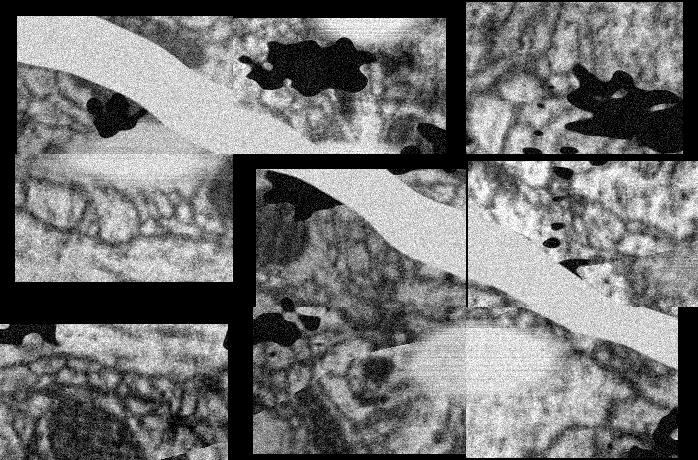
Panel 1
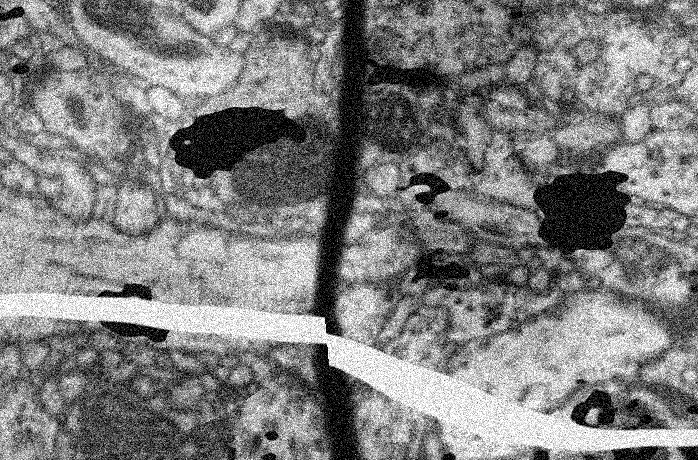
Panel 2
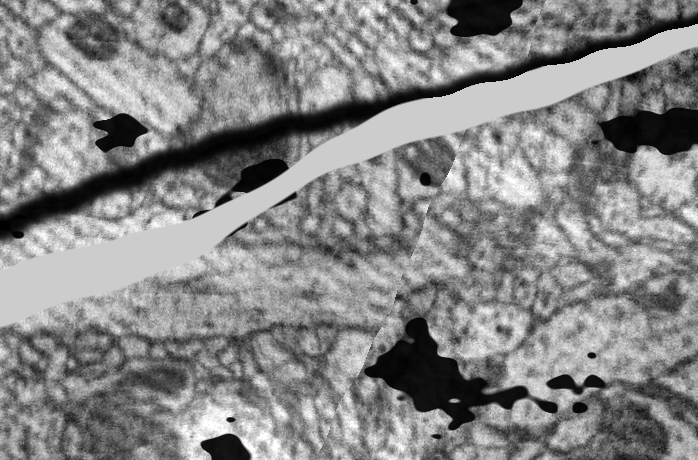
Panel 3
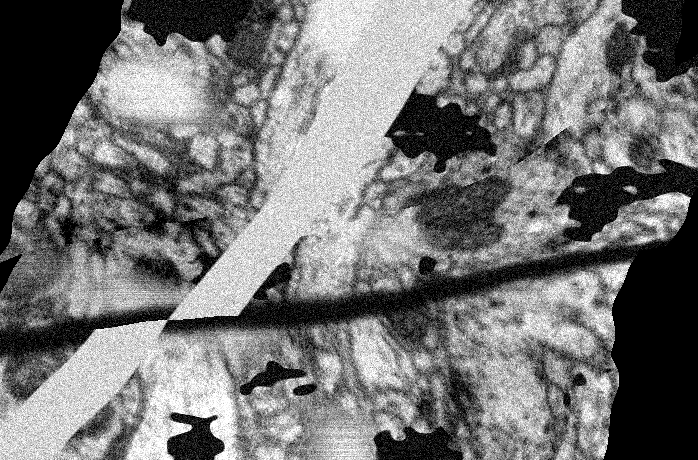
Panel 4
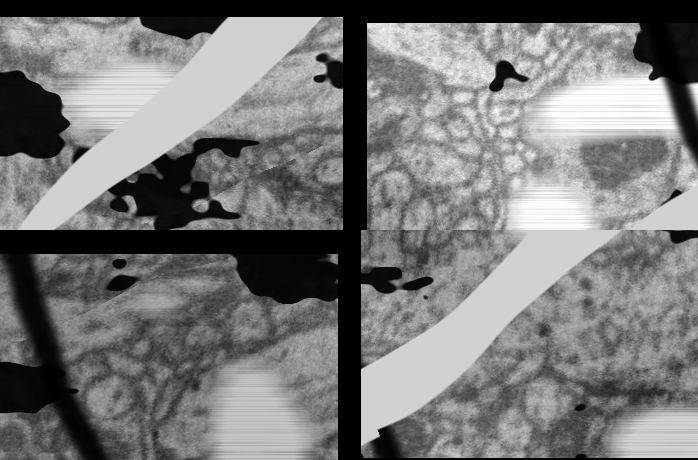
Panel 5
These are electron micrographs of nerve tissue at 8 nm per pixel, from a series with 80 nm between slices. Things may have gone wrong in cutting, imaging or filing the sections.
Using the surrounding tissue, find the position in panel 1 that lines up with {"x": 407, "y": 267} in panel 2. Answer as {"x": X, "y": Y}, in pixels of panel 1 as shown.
{"x": 401, "y": 329}

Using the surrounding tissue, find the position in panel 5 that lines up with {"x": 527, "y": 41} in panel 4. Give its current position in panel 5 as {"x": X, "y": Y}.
{"x": 441, "y": 125}

